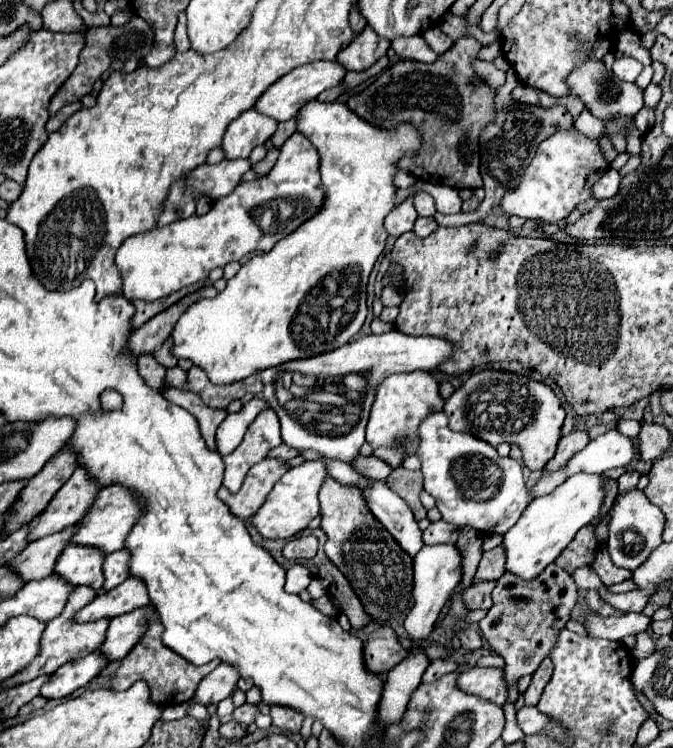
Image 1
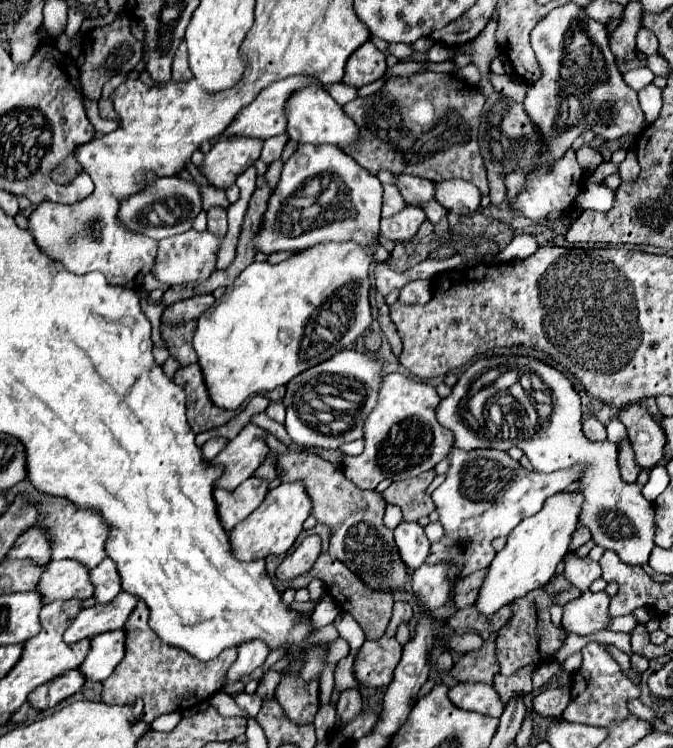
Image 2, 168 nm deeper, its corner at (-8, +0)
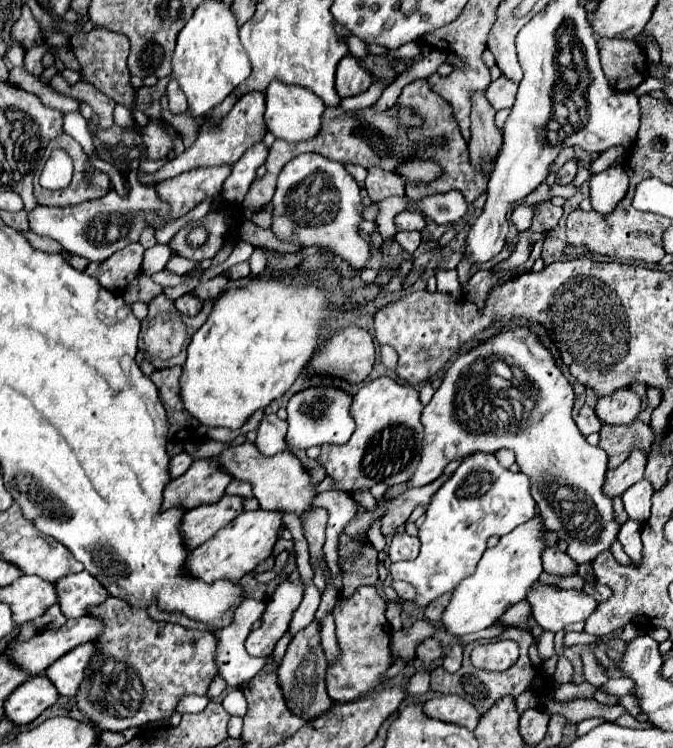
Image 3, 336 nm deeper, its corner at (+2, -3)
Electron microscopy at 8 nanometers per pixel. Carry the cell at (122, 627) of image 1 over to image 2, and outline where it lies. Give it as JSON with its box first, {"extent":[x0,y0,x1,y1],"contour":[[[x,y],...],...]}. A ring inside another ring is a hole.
{"extent":[79,629,125,681],"contour":[[[117,629],[111,633],[101,633],[99,637],[91,639],[91,649],[85,661],[79,665],[85,679],[89,681],[105,681],[125,653],[125,629]]]}

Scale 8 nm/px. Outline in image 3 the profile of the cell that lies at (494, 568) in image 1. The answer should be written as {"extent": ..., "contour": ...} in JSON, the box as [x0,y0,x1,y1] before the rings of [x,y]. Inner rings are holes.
{"extent":[425,594,451,622],"contour":[[[443,594],[441,598],[433,600],[433,602],[425,608],[425,618],[427,618],[427,620],[433,620],[433,622],[439,622],[445,606],[449,604],[449,600],[451,600],[451,594]]]}

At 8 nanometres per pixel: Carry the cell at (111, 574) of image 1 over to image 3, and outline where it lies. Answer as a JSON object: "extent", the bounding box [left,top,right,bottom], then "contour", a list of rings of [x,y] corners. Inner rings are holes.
{"extent":[55,572,109,618],"contour":[[[89,572],[69,574],[55,582],[57,596],[59,596],[59,608],[65,614],[65,618],[79,618],[85,616],[85,612],[91,606],[97,606],[109,596],[101,584],[89,576]]]}

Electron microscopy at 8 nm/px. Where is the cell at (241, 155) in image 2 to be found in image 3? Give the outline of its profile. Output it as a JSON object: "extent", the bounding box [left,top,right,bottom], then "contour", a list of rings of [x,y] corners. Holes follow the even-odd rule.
{"extent":[157,166,231,220],"contour":[[[231,166],[197,168],[157,184],[157,196],[169,204],[169,220],[177,220],[193,210],[207,196],[219,194]]]}

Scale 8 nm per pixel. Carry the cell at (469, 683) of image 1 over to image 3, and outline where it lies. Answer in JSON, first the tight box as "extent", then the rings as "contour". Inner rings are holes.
{"extent":[423,696,479,730],"contour":[[[439,696],[433,700],[427,700],[423,704],[425,716],[449,724],[461,724],[469,730],[475,730],[479,724],[479,712],[475,710],[473,704],[463,700],[461,696]]]}

